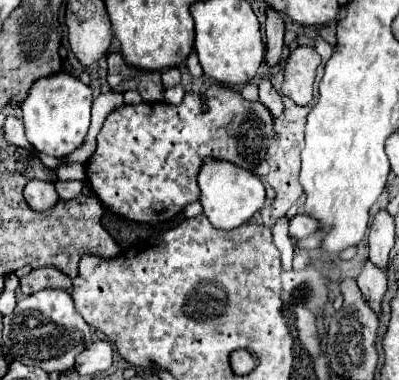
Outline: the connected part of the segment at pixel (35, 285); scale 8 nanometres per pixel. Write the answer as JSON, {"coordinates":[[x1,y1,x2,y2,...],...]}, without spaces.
{"coordinates":[[47,265,47,267,33,269,29,275,25,275,19,283,19,289,23,295,31,295,31,293,37,293,37,291,49,289,49,287,69,291,71,285,73,285,73,281,69,275,63,275,63,271,59,271,57,267]]}

